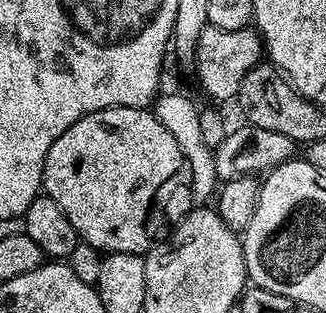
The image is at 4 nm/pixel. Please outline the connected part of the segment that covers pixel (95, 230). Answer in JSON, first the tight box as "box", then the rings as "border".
{"box":[42,106,191,255],"border":[[[127,106],[104,108],[76,120],[76,124],[56,136],[56,144],[48,148],[42,173],[45,197],[56,200],[60,212],[72,220],[72,228],[76,228],[81,241],[106,254],[128,252],[145,255],[159,237],[158,229],[165,222],[177,223],[191,209],[189,184],[188,160],[184,152],[180,152],[180,144],[172,140],[172,132],[168,132],[168,128],[164,128],[149,109]]]}

